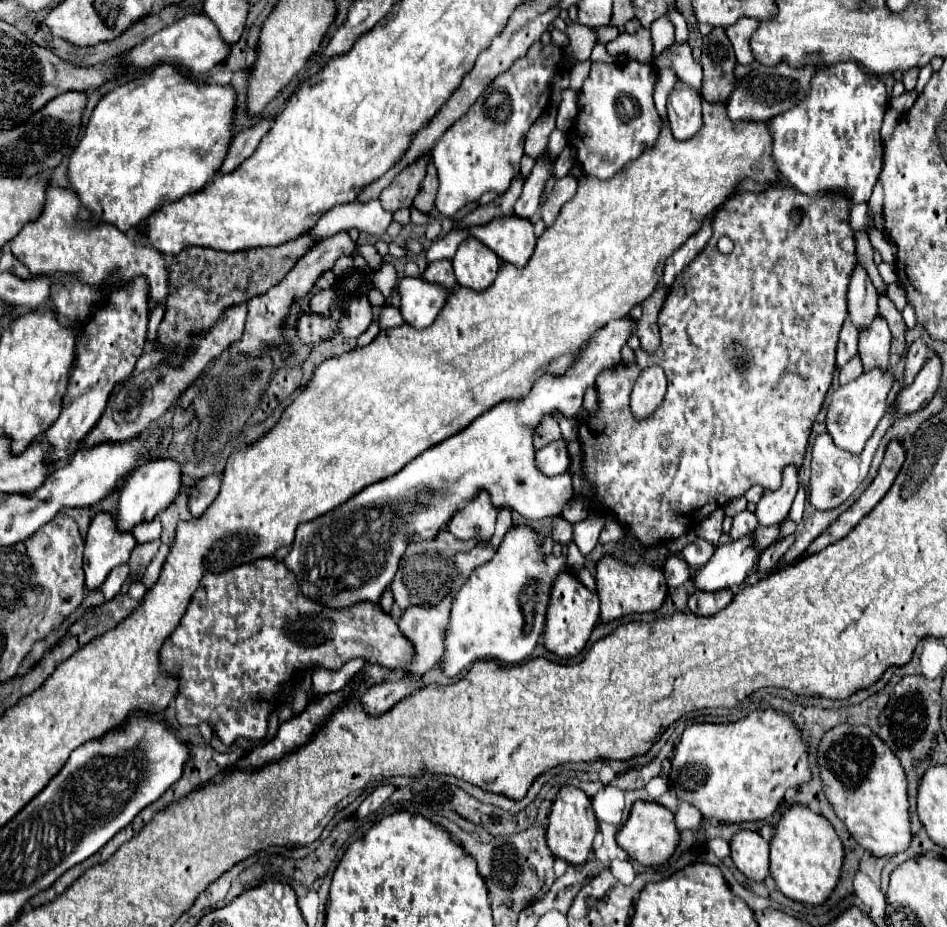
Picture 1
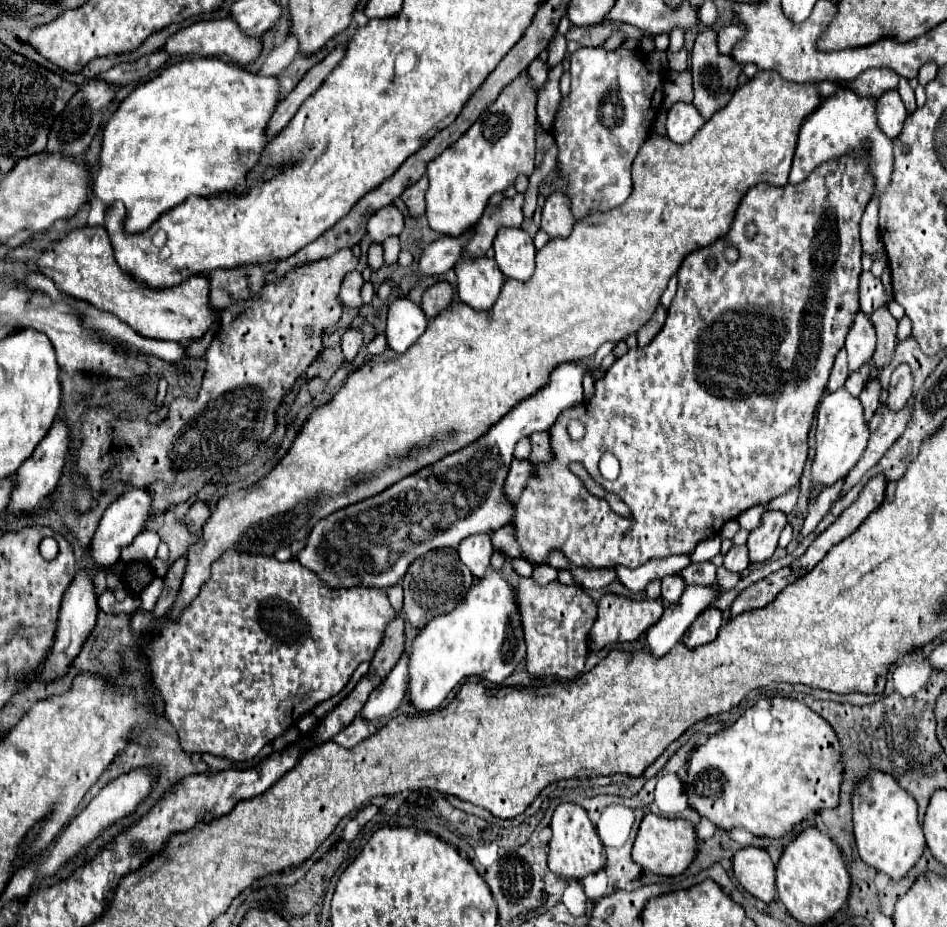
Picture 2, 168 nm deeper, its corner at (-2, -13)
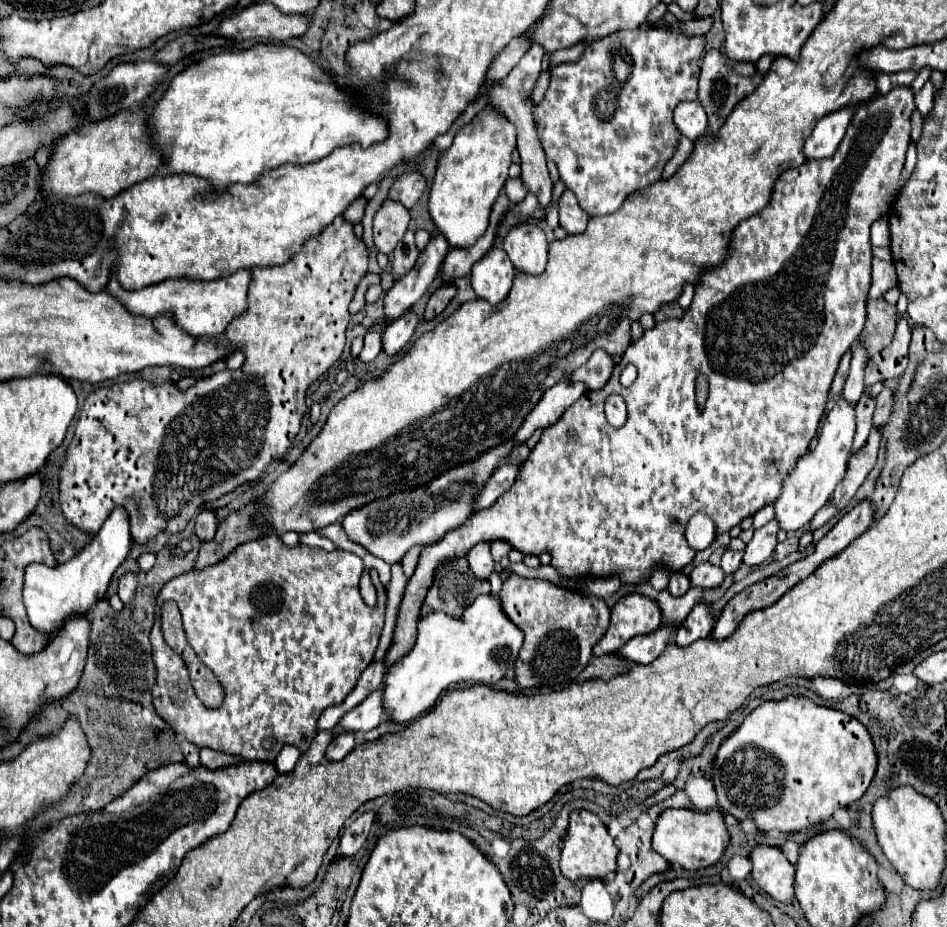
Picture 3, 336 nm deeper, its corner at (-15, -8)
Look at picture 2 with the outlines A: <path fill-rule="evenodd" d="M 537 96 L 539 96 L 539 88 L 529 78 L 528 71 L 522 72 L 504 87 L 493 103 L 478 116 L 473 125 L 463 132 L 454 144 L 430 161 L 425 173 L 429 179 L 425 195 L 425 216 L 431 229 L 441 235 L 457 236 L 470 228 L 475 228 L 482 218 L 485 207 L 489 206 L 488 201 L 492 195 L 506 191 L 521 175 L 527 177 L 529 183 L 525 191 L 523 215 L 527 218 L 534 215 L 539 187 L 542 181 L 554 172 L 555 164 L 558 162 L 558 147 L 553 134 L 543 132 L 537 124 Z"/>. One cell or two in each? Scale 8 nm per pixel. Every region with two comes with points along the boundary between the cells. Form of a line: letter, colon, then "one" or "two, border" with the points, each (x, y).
A: two, border (538, 127), (534, 136), (534, 168), (528, 178)

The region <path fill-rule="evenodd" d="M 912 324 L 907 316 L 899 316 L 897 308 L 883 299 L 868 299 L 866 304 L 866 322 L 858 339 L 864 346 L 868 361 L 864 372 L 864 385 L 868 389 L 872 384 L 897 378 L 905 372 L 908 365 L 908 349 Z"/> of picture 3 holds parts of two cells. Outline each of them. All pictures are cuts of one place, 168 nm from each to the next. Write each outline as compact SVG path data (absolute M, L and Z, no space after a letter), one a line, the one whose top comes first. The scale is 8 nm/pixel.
M868 299L866 322L858 339L858 344L864 346L867 357L879 354L881 349L891 344L898 317L894 305L883 299Z
M899 316L895 325L893 341L879 354L868 357L864 372L864 385L868 389L872 384L897 378L905 372L908 365L908 349L912 324L907 316Z

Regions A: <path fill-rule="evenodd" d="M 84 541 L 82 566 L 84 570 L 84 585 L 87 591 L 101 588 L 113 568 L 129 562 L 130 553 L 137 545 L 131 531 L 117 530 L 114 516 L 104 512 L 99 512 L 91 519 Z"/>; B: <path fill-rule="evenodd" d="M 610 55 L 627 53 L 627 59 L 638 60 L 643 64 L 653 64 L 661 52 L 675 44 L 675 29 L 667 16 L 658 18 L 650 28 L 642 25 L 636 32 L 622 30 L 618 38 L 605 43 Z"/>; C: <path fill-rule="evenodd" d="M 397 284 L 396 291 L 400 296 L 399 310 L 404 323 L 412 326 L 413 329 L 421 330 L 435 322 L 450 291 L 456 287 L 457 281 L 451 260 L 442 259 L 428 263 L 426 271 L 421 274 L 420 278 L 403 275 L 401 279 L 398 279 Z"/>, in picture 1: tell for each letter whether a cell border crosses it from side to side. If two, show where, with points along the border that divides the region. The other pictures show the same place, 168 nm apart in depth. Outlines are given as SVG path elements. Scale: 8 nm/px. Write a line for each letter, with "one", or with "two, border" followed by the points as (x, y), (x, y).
A: one
B: two, border (650, 28), (652, 55), (654, 57)
C: two, border (420, 277), (435, 284), (449, 291)

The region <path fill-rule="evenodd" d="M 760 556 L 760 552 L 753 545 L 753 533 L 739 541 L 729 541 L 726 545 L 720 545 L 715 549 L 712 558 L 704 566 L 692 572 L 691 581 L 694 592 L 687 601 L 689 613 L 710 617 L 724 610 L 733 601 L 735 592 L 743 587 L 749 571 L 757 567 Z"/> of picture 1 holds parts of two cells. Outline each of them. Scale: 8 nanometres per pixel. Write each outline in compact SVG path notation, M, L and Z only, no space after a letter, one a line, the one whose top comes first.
M753 533L739 541L720 545L704 566L692 572L694 592L740 591L749 571L757 567L760 556L753 545Z
M727 589L716 593L693 592L687 601L689 613L702 617L714 616L733 601L734 595L735 592Z

